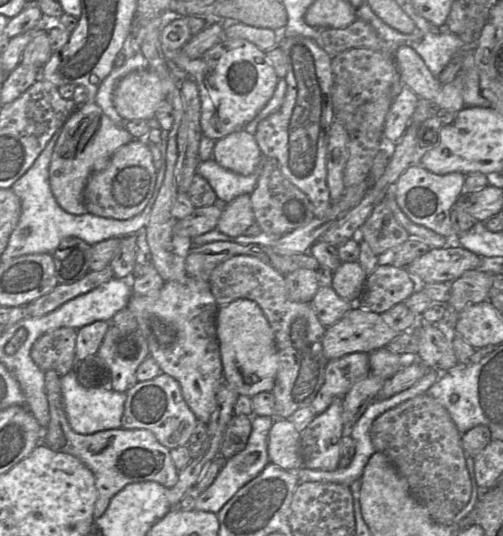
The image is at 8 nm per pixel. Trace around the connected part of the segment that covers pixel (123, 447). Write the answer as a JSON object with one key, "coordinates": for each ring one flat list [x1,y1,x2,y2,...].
{"coordinates":[[54,370,45,372,50,422,47,428,43,429,43,443,54,451,75,456,92,471,97,489,94,519,100,518,107,510,111,499,129,484,154,481,170,489,177,483,180,471,172,461,170,450,163,446,151,431,122,427,88,435,73,431,65,411,61,378]]}

